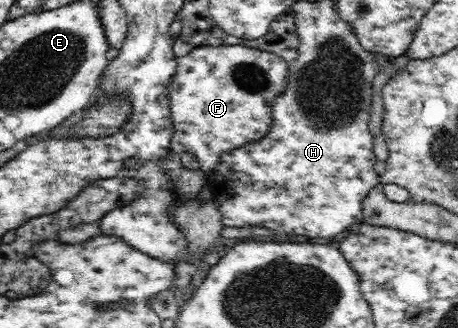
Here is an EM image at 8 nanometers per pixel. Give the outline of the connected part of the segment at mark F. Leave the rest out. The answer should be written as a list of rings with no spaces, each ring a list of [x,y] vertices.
[[[243,44],[195,46],[188,54],[178,58],[174,80],[170,80],[170,86],[168,86],[168,97],[170,97],[170,114],[172,115],[174,125],[174,132],[171,138],[170,146],[171,150],[180,154],[183,152],[193,154],[199,162],[200,170],[205,174],[208,174],[208,172],[214,171],[216,168],[218,168],[217,164],[220,160],[219,156],[223,152],[243,147],[246,143],[260,140],[262,137],[265,137],[267,132],[270,130],[270,125],[272,122],[272,103],[274,102],[274,99],[281,94],[283,88],[285,87],[287,66],[288,63],[281,56]]]

